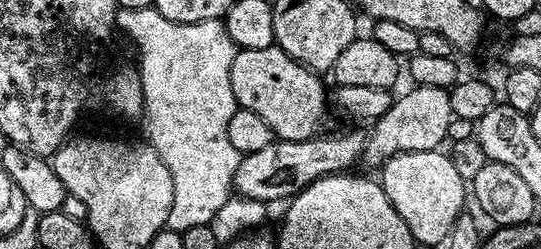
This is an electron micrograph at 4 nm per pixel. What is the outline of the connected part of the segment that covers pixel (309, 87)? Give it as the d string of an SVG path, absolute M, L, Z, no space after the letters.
M275 45L265 49L241 49L234 55L234 63L230 63L230 91L234 91L237 106L246 111L255 111L281 141L305 141L325 132L330 93L324 90L320 81L323 81L321 74L315 69L307 69L302 63L290 59L286 51L277 49Z

